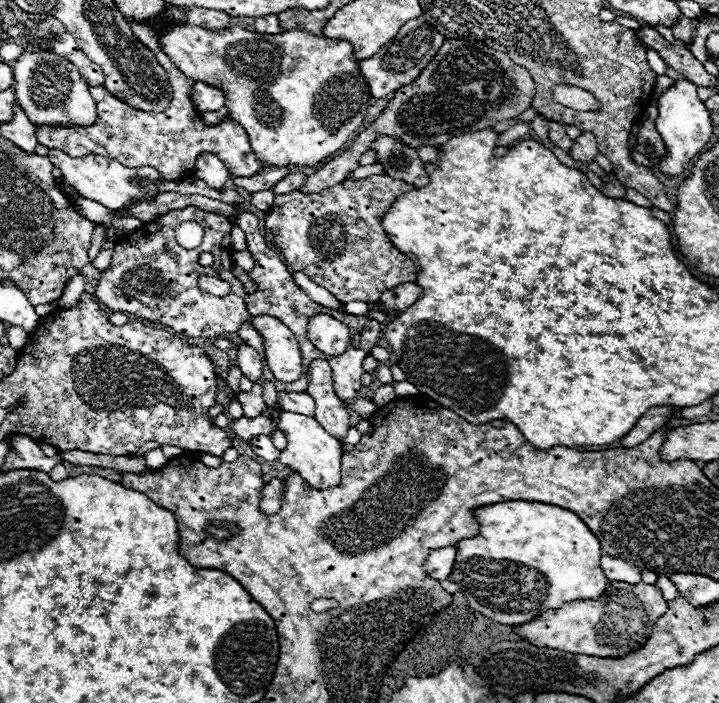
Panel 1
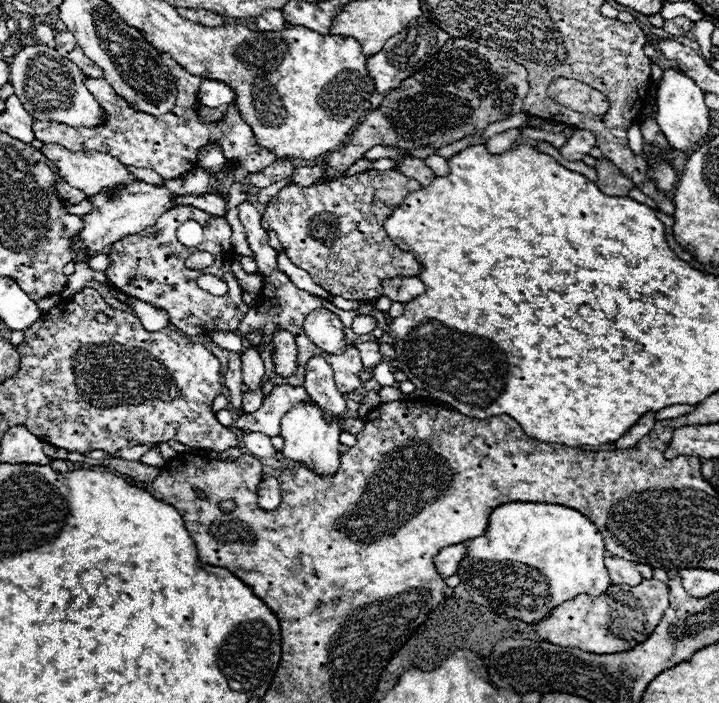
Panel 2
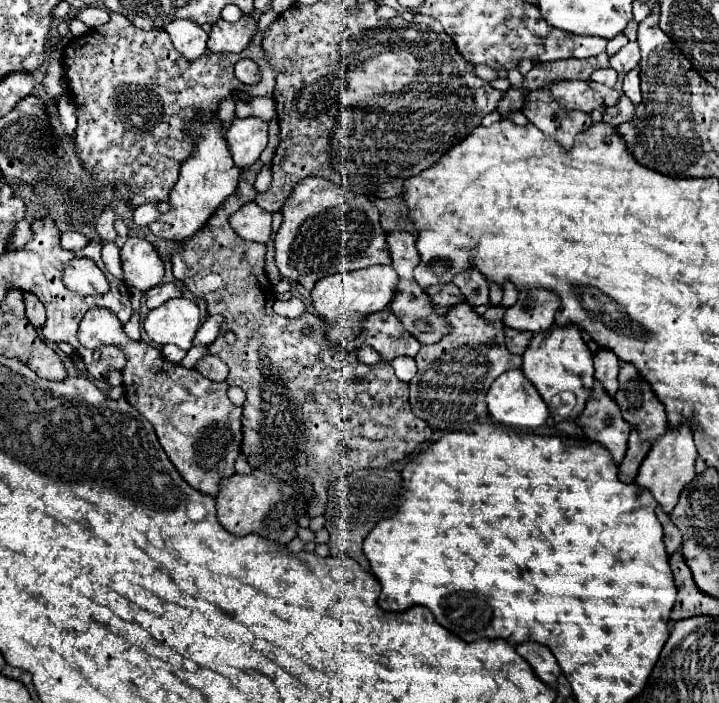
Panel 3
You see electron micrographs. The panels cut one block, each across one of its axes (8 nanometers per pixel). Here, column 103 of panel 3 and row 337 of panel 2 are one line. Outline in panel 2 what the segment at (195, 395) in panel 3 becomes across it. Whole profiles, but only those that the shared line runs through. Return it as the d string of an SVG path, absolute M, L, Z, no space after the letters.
M316 310L316 312L308 314L304 330L312 338L312 342L316 346L320 346L320 350L324 350L324 352L342 354L348 348L346 336L344 336L344 326L338 320L338 316L332 312Z

